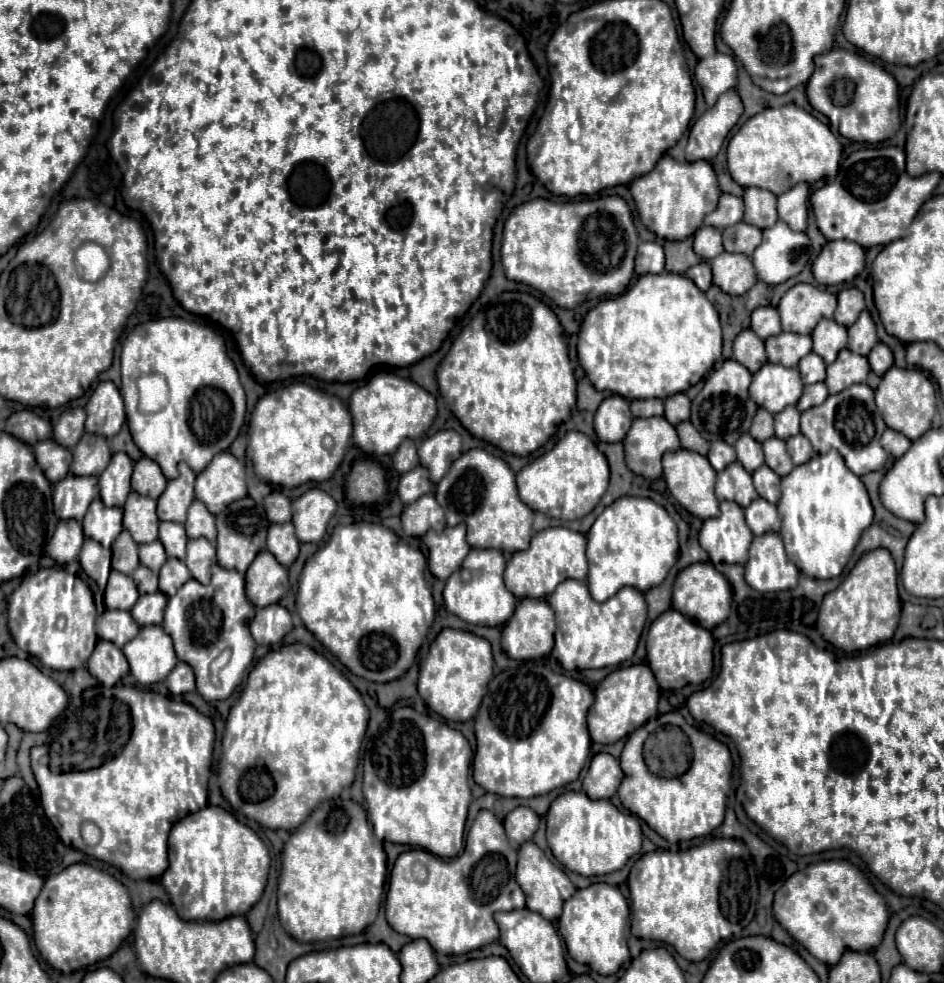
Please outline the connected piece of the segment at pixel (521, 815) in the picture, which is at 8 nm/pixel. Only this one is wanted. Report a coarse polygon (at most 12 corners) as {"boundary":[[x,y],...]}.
{"boundary":[[527,806],[505,816],[509,844],[519,848],[531,840],[539,816]]}

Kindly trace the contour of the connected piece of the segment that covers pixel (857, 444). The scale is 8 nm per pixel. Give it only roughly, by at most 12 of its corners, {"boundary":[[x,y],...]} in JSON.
{"boundary":[[867,384],[801,412],[813,450],[857,476],[883,468],[885,424]]}

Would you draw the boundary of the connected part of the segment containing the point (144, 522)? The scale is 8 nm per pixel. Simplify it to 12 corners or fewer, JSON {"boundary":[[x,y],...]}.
{"boundary":[[131,492],[123,506],[123,528],[137,544],[157,540],[153,498]]}

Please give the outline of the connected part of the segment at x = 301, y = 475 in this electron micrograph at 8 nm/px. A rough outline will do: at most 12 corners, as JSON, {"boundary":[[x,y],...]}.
{"boundary":[[293,382],[259,398],[247,458],[269,484],[329,480],[351,414]]}

